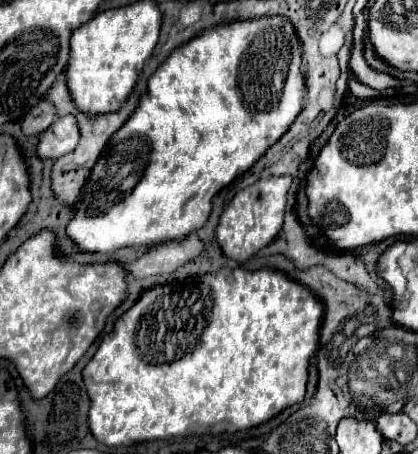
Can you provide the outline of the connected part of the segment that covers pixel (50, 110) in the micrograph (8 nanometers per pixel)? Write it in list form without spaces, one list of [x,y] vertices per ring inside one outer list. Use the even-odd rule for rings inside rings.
[[[41,100],[33,110],[29,110],[29,114],[25,116],[21,130],[27,136],[39,136],[43,130],[47,130],[53,120],[57,118],[57,110],[49,100]]]

